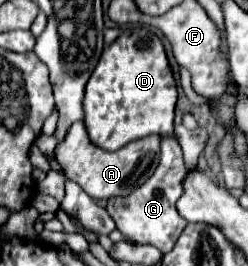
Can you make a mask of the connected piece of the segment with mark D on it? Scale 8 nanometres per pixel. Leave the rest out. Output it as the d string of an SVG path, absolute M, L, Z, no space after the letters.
M144 27L126 29L112 45L108 45L86 85L82 109L84 109L84 125L90 141L104 151L118 151L130 141L142 139L152 133L174 133L174 107L176 107L178 91L174 83L174 75L164 53L162 41Z

